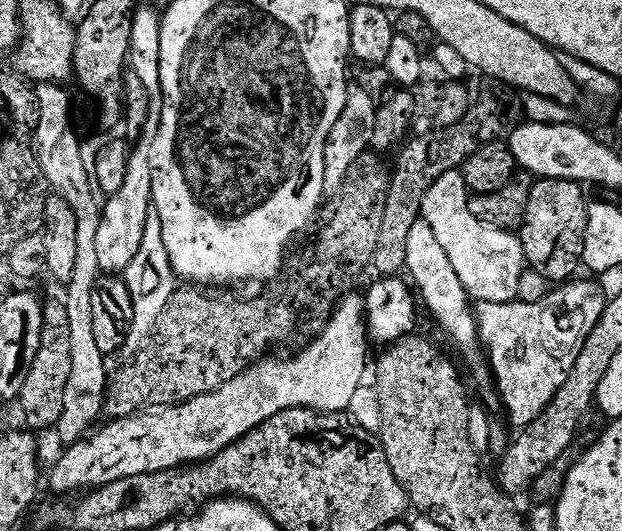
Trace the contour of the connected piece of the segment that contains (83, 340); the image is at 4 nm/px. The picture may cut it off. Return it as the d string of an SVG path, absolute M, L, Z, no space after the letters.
M55 84L36 87L38 123L34 131L34 145L50 189L66 200L77 219L75 272L63 295L67 324L71 328L71 380L67 380L67 393L63 396L63 416L59 416L55 427L55 434L61 437L62 447L68 448L82 441L98 425L97 417L102 417L107 389L107 355L99 352L99 347L95 345L95 332L91 328L91 296L95 292L97 279L103 274L96 255L96 233L102 209L89 184L91 173L84 165L82 143L73 136L67 136L71 124L71 100L64 90L64 87Z

